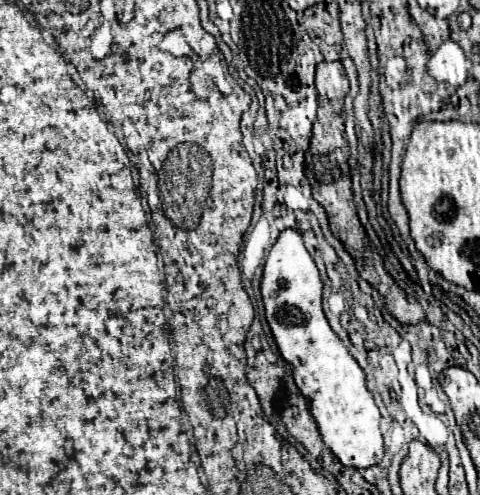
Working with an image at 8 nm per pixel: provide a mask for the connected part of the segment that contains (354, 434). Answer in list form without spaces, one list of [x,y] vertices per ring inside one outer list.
[[[284,229],[270,249],[262,277],[266,319],[282,357],[294,367],[294,381],[308,397],[324,443],[346,467],[366,469],[382,461],[380,411],[366,389],[366,373],[332,331],[322,311],[324,283],[298,229]]]

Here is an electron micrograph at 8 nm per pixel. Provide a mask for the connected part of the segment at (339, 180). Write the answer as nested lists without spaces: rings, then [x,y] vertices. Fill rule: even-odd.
[[[324,61],[316,69],[318,117],[316,117],[316,123],[314,123],[314,129],[312,129],[312,139],[310,139],[312,173],[314,173],[314,179],[318,183],[318,193],[316,193],[314,199],[326,209],[334,235],[344,243],[344,249],[354,257],[356,269],[360,271],[360,275],[384,295],[388,311],[400,323],[416,325],[420,321],[426,321],[426,313],[424,313],[422,305],[414,297],[408,297],[396,285],[396,281],[390,277],[390,273],[384,269],[384,261],[382,261],[380,253],[370,245],[366,231],[364,231],[364,227],[358,219],[354,193],[352,193],[352,179],[350,179],[350,169],[348,169],[350,149],[348,149],[348,141],[346,141],[346,135],[344,135],[344,97],[346,97],[346,91],[344,91],[344,85],[342,85],[342,77],[346,77],[346,71],[344,71],[344,65],[340,61],[334,61],[334,63]]]

